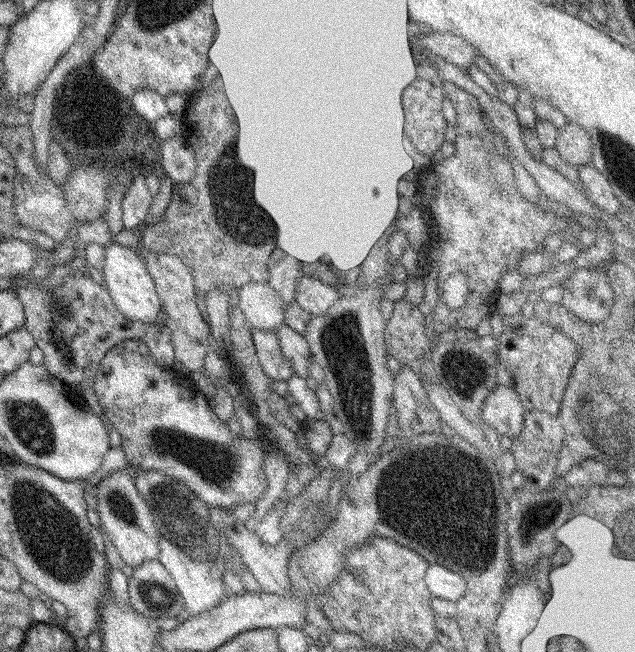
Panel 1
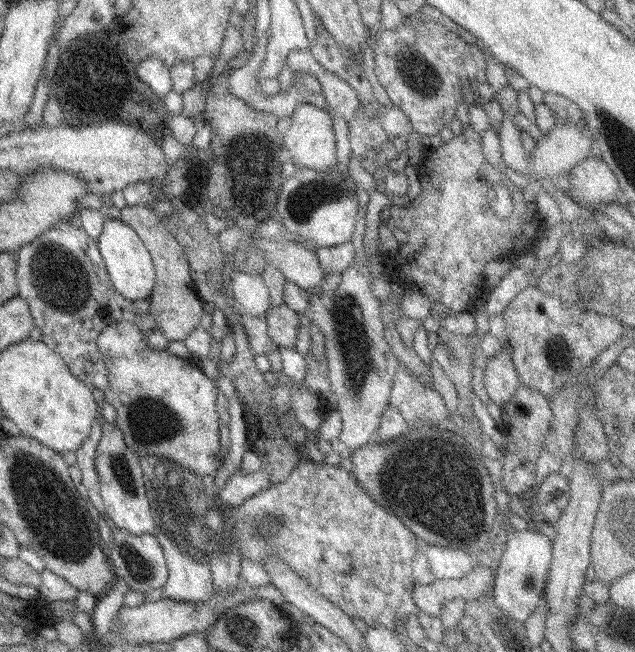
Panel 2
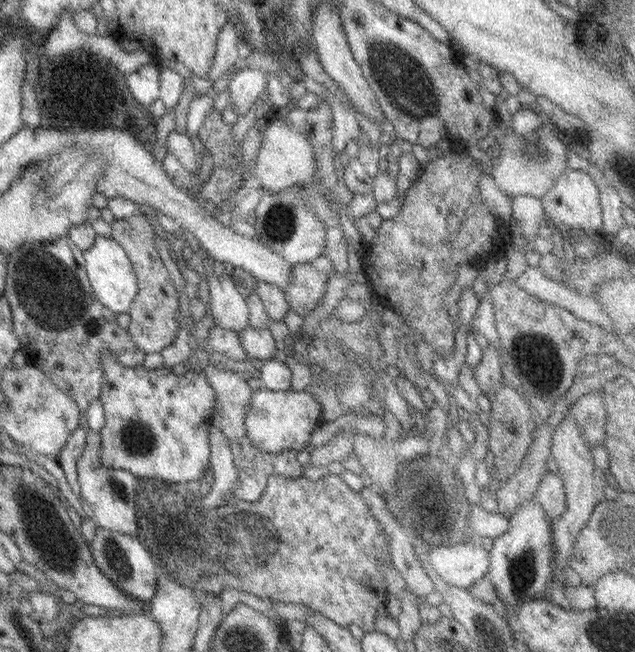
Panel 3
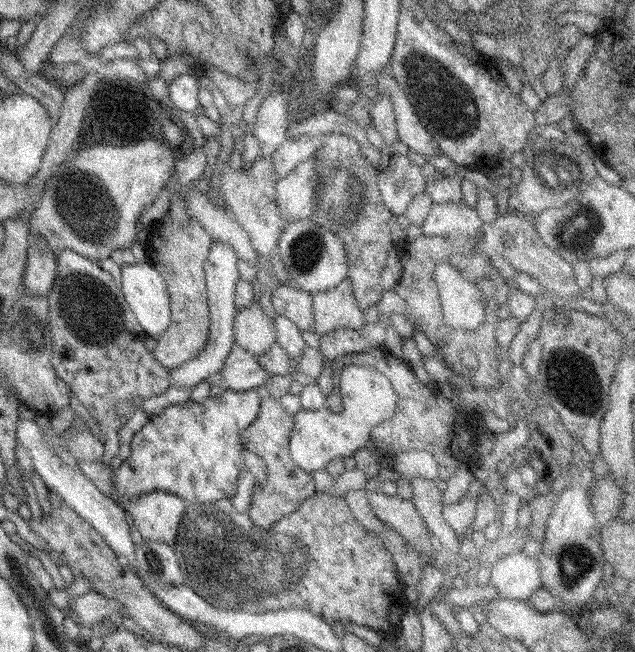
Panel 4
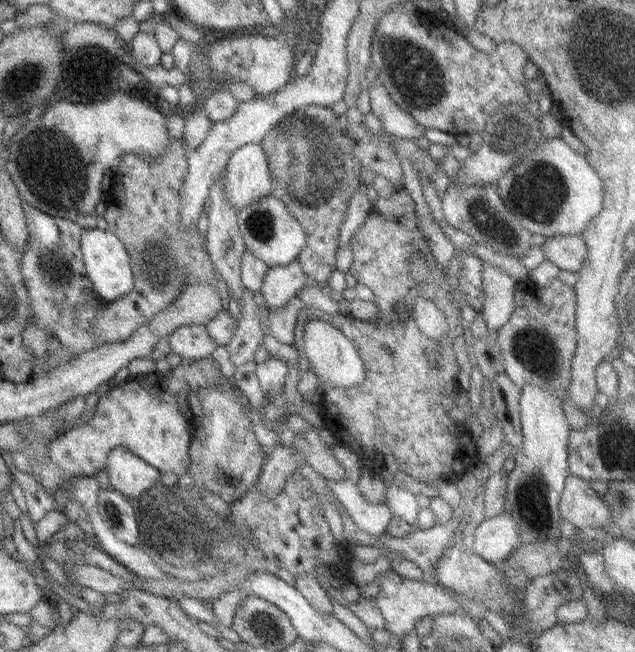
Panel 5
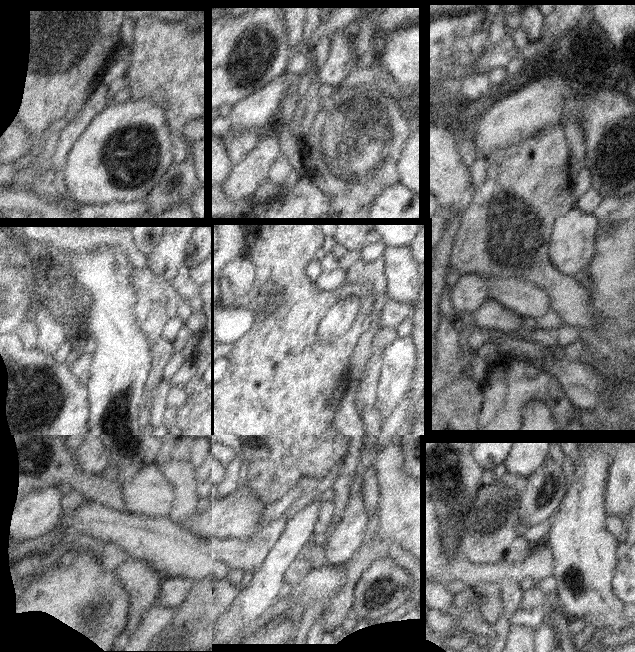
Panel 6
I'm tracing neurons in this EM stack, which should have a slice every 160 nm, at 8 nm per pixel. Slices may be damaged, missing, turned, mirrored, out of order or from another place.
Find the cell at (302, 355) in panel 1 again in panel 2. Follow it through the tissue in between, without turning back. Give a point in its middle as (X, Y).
(282, 323)

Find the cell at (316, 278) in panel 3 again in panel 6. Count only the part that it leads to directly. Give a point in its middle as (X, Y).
(403, 282)

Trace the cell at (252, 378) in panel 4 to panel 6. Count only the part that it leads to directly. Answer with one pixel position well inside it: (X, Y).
(493, 315)

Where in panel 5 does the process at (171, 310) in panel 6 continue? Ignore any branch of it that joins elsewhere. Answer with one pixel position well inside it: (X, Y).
(538, 343)

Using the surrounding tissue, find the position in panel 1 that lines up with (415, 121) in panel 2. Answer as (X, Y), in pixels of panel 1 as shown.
(407, 137)

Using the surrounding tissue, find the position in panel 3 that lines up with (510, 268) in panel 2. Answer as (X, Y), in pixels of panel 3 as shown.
(500, 280)

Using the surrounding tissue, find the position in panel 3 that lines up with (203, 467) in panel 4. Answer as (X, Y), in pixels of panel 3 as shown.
(160, 447)

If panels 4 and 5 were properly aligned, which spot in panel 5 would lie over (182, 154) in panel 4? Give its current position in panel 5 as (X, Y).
(151, 120)

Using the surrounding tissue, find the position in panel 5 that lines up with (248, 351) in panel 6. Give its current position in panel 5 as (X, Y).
(413, 376)

